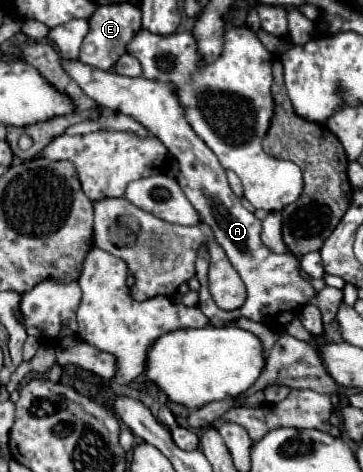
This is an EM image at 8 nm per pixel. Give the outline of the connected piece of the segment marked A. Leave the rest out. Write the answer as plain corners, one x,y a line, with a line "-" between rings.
60,58
62,68
76,80
76,84
82,88
82,92
96,100
98,106
108,108
112,112
126,114
134,120
138,120
150,134
154,134
168,150
170,154
178,160
178,184
184,194
188,194
190,204
200,212
200,222
208,224
214,230
214,238
224,248
228,260
240,274
242,282
248,288
248,300
244,302
242,308
226,312
216,306
216,302
210,296
208,290
208,280
198,278
202,288
200,288
200,302
198,308
210,318
214,326
224,326
230,320
236,320
240,316
246,316
254,322
262,322
270,328
284,328
292,318
300,314
300,310
314,298
314,288
300,278
298,268
300,262
292,254
274,254
266,246
262,246
260,240
260,220
252,212
248,212
240,198
232,192
226,180
226,170
222,164
216,160
216,154
196,136
192,126
188,124
184,116
184,106
180,104
176,96
176,86
160,80
148,80
144,76
138,78
128,78
120,76
116,72
92,68
80,60
64,60

